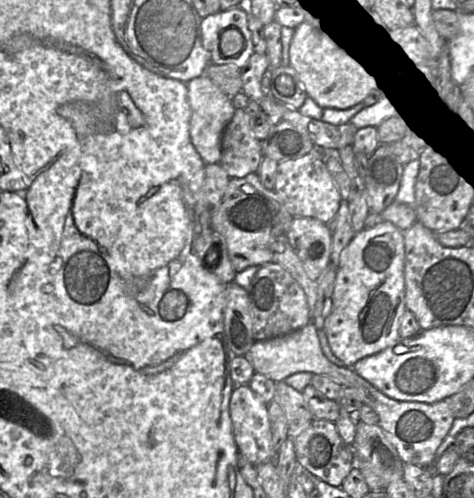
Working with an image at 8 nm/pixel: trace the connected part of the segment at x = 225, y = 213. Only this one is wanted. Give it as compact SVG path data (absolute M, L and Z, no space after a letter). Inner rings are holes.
M252 172L242 178L230 178L219 208L212 217L212 229L224 239L232 267L238 273L249 266L261 266L272 262L270 245L277 237L287 235L293 218L277 193L265 188L257 173Z

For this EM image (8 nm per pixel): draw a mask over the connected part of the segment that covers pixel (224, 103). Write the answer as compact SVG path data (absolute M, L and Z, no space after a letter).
M206 76L187 82L188 101L191 109L190 139L196 151L206 164L219 163L221 159L221 141L225 127L231 121L235 108L231 98Z

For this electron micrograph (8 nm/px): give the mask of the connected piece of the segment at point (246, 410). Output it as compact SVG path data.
M248 384L234 385L229 401L229 414L239 454L242 454L254 466L275 461L277 452L273 448L267 404L260 399Z

